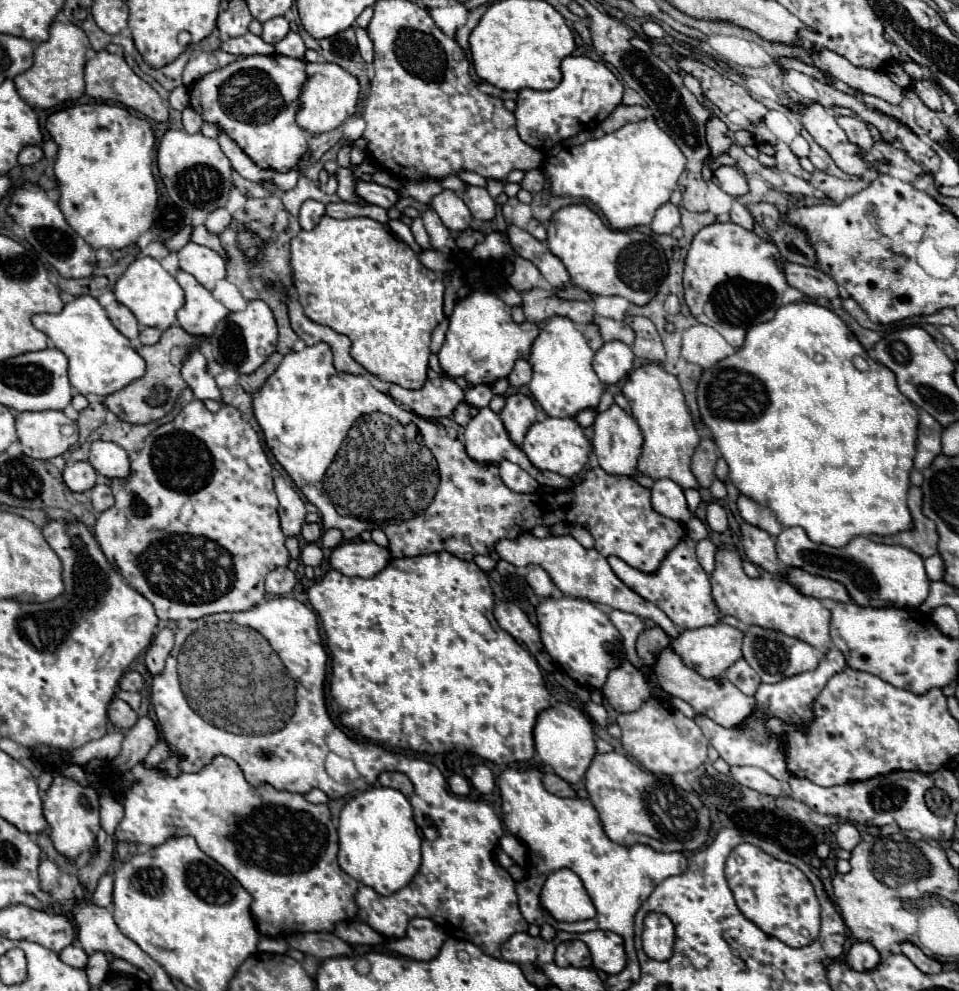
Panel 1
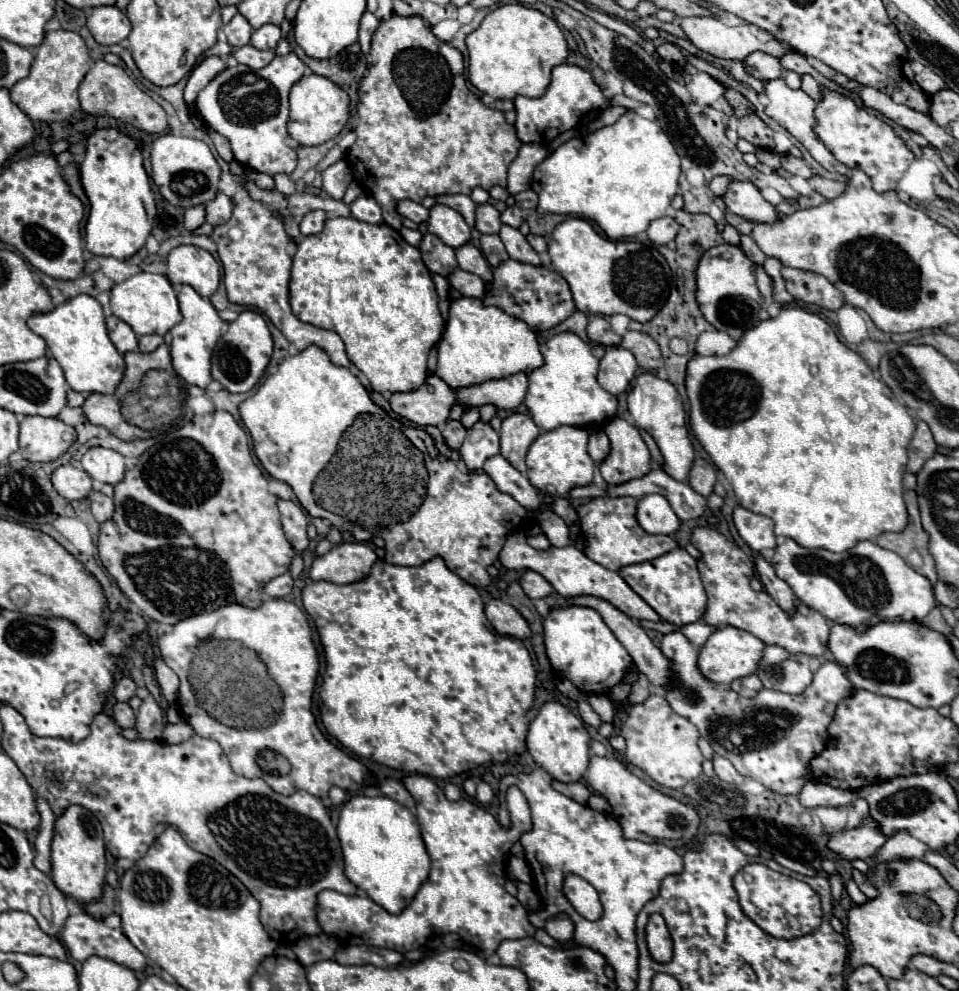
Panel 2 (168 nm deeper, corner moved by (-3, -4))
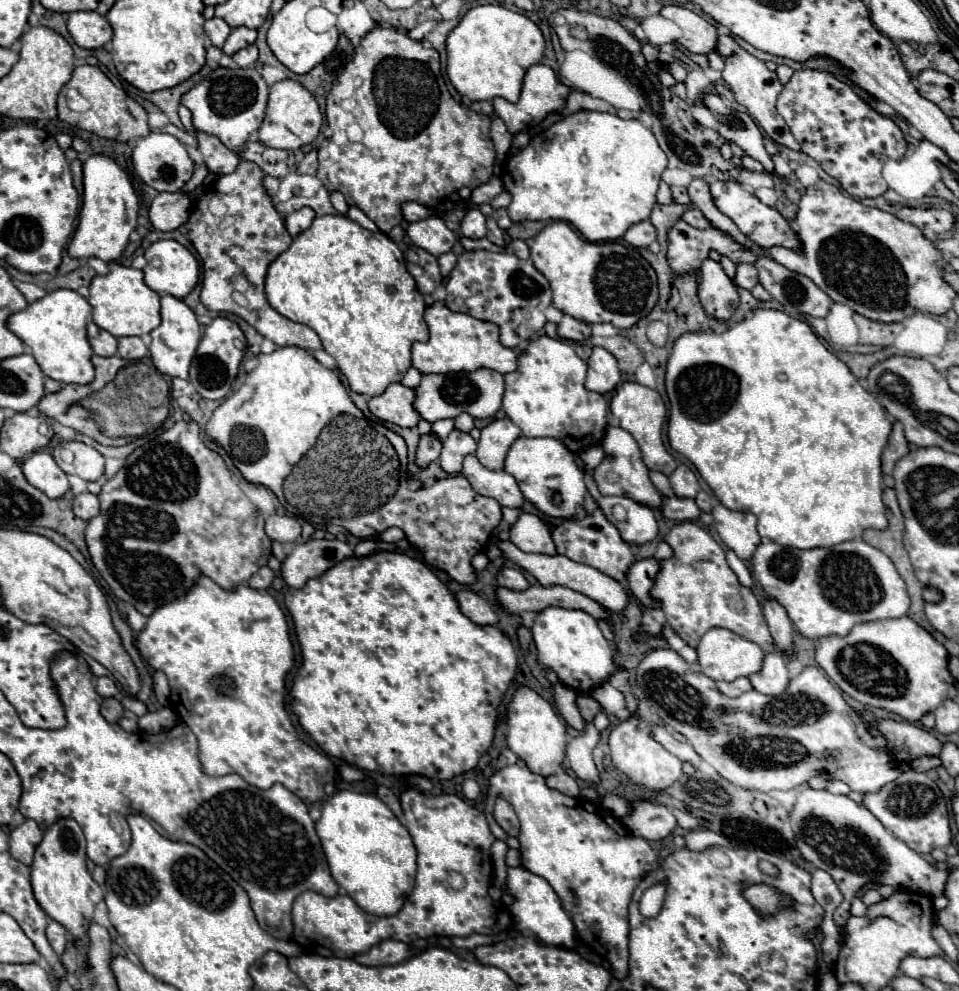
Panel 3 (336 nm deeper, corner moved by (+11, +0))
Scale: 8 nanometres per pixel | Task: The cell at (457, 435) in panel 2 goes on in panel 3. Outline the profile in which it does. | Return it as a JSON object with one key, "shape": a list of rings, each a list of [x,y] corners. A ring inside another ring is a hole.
{"shape":[[[424,434],[418,442],[416,464],[426,468],[430,462],[436,462],[440,458],[440,448],[442,448],[442,442],[434,434]]]}

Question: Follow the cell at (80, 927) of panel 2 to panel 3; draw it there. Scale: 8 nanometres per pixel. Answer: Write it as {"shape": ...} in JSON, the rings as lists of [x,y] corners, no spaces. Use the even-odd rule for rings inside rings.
{"shape":[[[54,920],[48,922],[48,926],[46,926],[46,938],[48,938],[48,942],[50,942],[50,946],[54,948],[56,954],[64,952],[64,946],[66,946],[68,938],[66,938],[66,930],[58,922],[54,922]]]}

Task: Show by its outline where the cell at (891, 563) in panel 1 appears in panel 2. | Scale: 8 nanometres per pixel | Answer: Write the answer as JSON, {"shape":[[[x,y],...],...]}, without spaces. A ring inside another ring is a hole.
{"shape":[[[784,538],[778,542],[778,546],[774,550],[772,564],[774,564],[776,574],[790,584],[790,588],[794,590],[798,600],[802,600],[810,608],[818,610],[828,620],[848,624],[848,626],[856,628],[858,632],[862,632],[862,630],[866,630],[866,626],[874,626],[882,620],[898,620],[900,618],[900,620],[920,622],[932,608],[938,606],[938,602],[934,598],[932,582],[926,576],[922,576],[920,572],[916,572],[914,568],[910,568],[902,560],[902,556],[898,556],[892,550],[880,548],[874,542],[858,542],[854,548],[836,554],[830,550],[822,550],[822,548],[820,550],[802,548],[794,540]]]}

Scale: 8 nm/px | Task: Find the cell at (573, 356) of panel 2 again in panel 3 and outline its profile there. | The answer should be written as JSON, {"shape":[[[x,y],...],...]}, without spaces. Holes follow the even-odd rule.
{"shape":[[[540,336],[528,342],[526,350],[520,352],[518,368],[504,376],[506,390],[502,410],[526,438],[556,438],[574,454],[600,446],[606,430],[608,406],[602,394],[584,388],[586,368],[586,362],[576,356],[569,341]]]}

